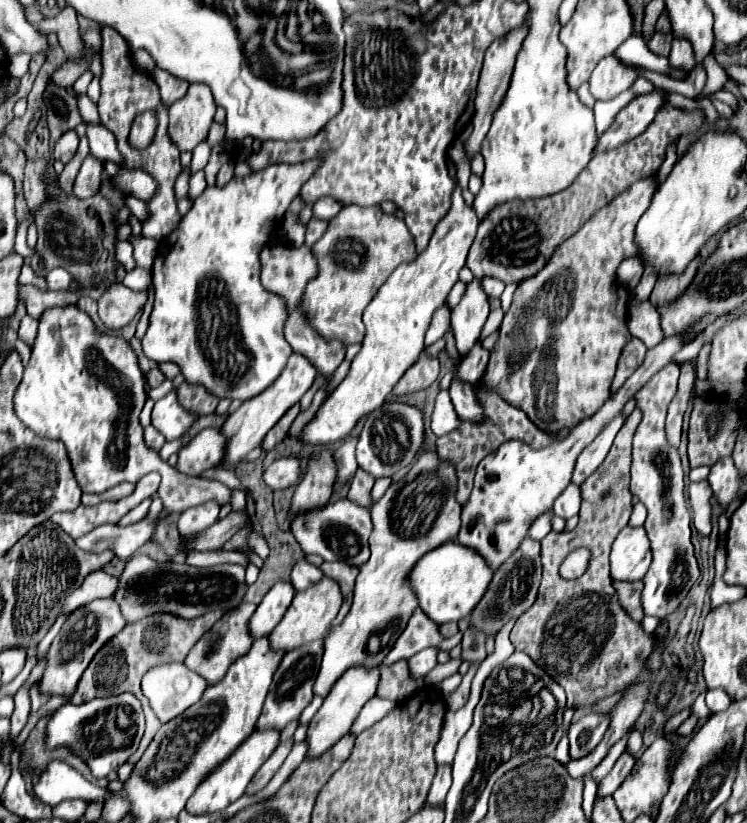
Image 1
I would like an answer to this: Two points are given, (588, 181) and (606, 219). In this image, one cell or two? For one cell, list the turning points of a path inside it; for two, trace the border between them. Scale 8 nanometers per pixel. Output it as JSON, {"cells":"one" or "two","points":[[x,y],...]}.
{"cells":"two","points":[[571,237],[591,220],[597,212],[600,212],[600,209],[611,203],[633,183]]}

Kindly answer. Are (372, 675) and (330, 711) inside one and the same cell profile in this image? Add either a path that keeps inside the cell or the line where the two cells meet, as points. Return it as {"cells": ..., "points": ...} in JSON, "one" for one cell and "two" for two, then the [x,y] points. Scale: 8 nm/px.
{"cells":"one","points":[[338,711]]}

